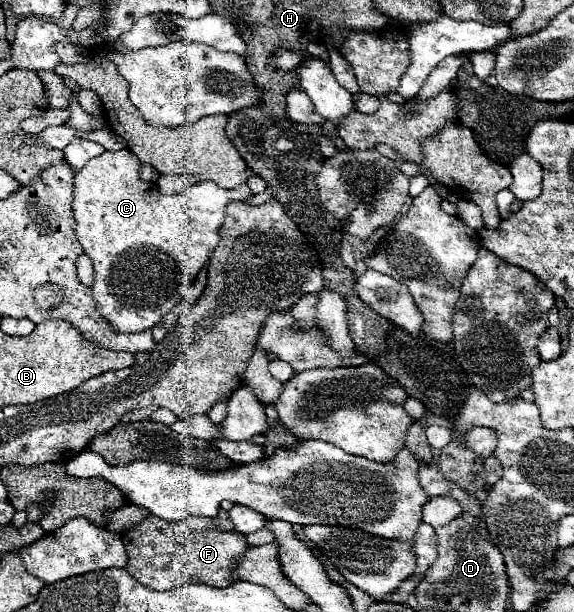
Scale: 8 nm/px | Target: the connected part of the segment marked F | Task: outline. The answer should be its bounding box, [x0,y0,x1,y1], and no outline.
[120,515,246,591]

